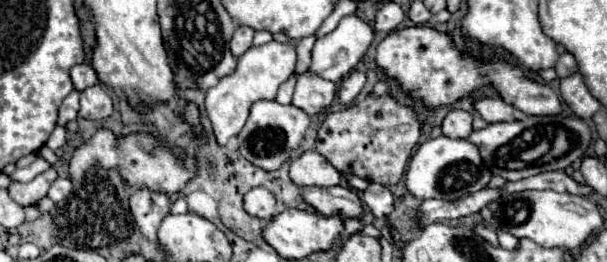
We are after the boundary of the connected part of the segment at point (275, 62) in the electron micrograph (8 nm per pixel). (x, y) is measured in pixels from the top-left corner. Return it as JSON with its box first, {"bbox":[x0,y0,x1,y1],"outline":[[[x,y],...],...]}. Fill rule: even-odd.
{"bbox":[205,41,297,145],"outline":[[[271,41],[261,47],[251,47],[247,53],[239,57],[239,65],[235,73],[223,77],[215,87],[207,91],[205,109],[207,109],[207,117],[213,125],[213,133],[219,145],[227,145],[229,137],[235,137],[243,129],[249,109],[255,101],[275,99],[279,85],[285,83],[293,75],[295,63],[297,63],[297,53],[291,43]]]}

